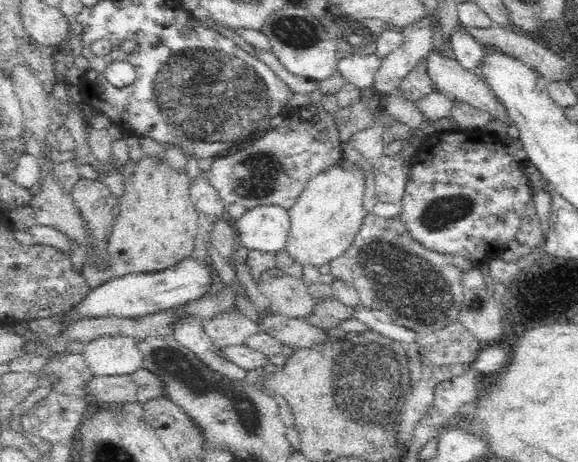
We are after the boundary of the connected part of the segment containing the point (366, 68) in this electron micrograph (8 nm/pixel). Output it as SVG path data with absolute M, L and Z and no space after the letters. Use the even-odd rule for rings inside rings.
M348 53L337 63L337 69L345 78L345 83L354 84L360 90L373 86L373 76L380 68L382 59L376 53L362 56Z

